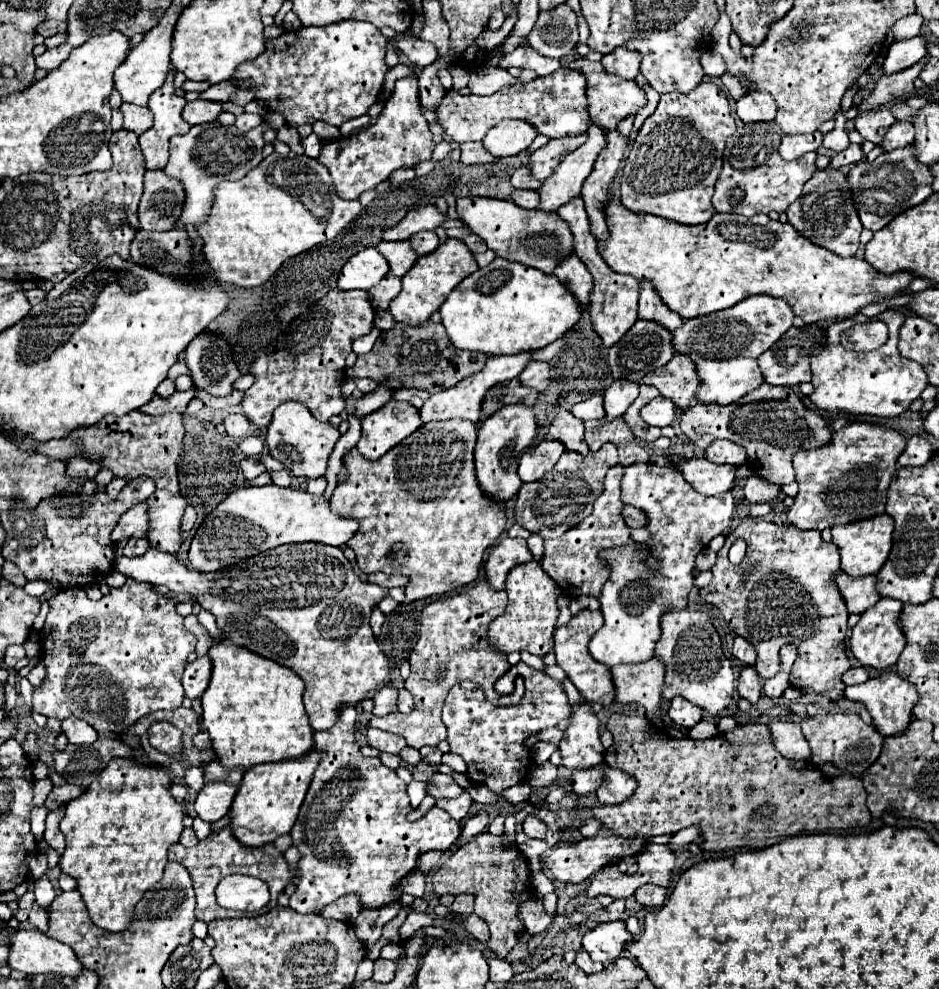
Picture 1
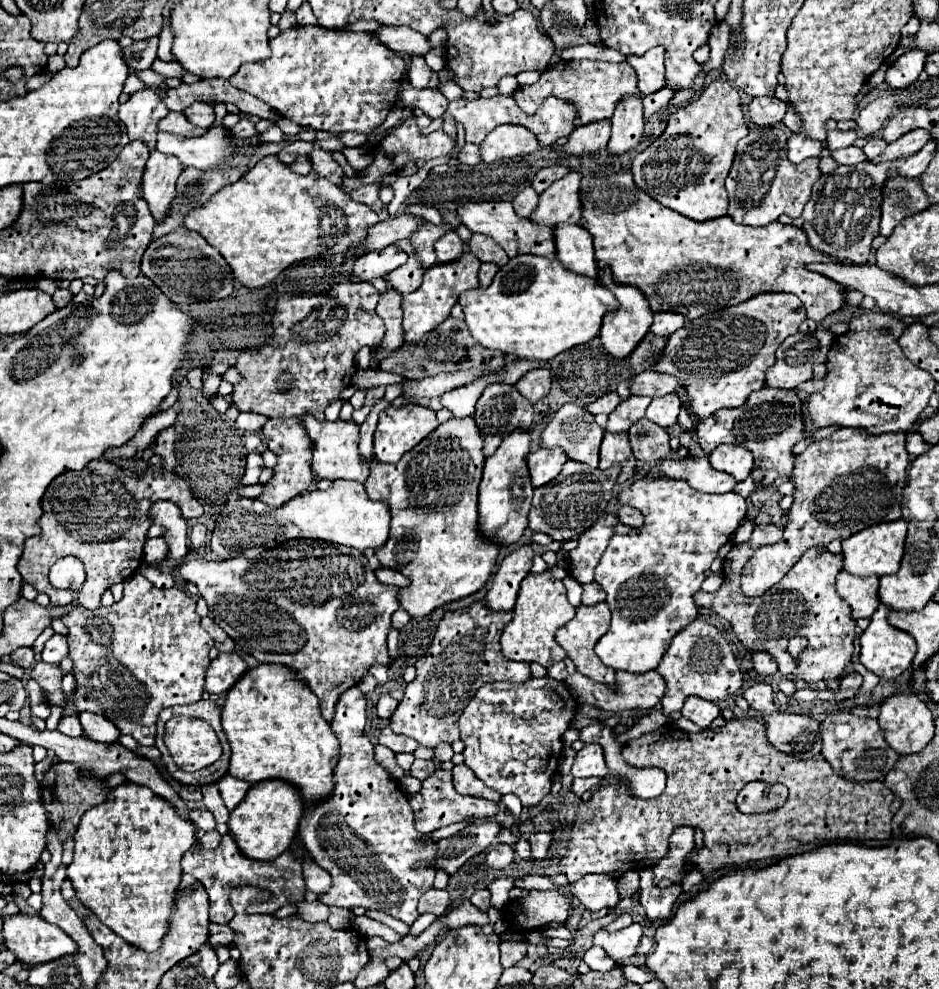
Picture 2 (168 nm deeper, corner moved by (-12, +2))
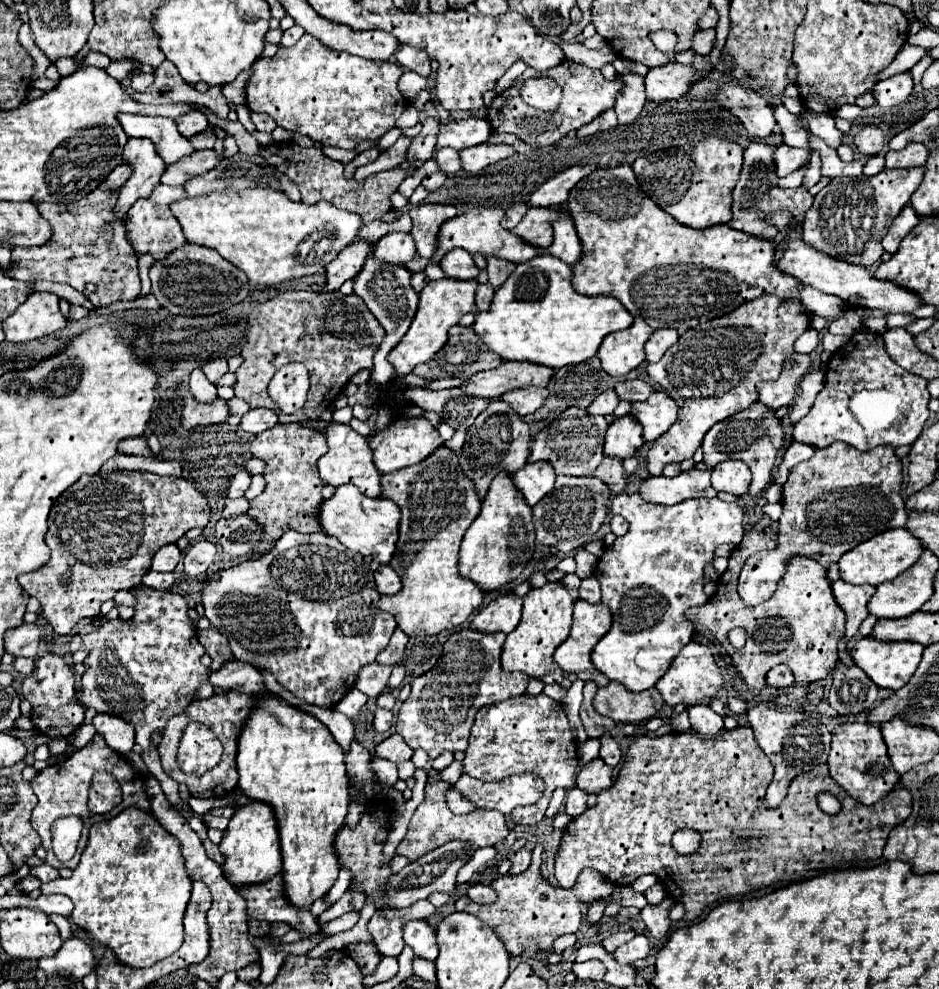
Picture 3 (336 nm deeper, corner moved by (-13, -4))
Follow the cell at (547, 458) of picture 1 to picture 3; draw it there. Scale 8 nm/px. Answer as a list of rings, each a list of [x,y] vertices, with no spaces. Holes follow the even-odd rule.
[[[535,462],[535,464],[525,464],[515,476],[515,488],[523,494],[525,502],[529,506],[535,506],[551,488],[555,482],[555,470],[549,466],[549,462]]]

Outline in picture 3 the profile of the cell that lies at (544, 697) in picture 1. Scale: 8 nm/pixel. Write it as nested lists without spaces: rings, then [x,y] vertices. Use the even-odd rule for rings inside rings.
[[[539,694],[539,696],[517,696],[503,700],[493,706],[485,706],[477,712],[469,748],[463,758],[463,772],[479,780],[503,780],[521,772],[535,772],[545,782],[543,798],[535,806],[519,806],[509,814],[515,824],[537,824],[543,820],[555,788],[573,788],[579,770],[577,742],[571,736],[563,704]]]

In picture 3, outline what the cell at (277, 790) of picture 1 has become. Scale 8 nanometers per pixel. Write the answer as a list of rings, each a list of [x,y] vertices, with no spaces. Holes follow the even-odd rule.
[[[249,802],[235,810],[233,818],[229,820],[227,830],[223,832],[223,840],[219,844],[221,854],[225,856],[223,874],[235,886],[259,884],[271,880],[275,874],[281,872],[281,846],[279,846],[279,830],[275,822],[275,814],[269,804],[263,802]]]

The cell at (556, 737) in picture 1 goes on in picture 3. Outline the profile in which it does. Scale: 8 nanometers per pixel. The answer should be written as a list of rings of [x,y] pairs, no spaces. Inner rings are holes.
[[[609,734],[601,736],[601,758],[607,766],[617,766],[619,760],[621,760],[621,750]]]

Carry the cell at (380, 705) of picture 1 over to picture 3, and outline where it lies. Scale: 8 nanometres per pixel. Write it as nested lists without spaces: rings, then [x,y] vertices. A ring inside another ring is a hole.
[[[377,710],[373,718],[373,730],[375,732],[387,732],[393,726],[393,712],[391,710]]]

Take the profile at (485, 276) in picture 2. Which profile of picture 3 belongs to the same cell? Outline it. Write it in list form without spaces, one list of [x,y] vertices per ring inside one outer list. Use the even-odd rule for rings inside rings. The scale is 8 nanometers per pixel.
[[[479,284],[477,288],[477,310],[489,310],[491,300],[493,300],[493,286],[491,284]]]

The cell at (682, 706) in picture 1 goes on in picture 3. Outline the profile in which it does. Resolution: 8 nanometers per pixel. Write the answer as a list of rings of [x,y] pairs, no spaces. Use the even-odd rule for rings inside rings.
[[[695,704],[687,708],[689,718],[691,718],[691,728],[693,732],[701,736],[715,736],[723,730],[723,718],[713,712],[707,704]]]

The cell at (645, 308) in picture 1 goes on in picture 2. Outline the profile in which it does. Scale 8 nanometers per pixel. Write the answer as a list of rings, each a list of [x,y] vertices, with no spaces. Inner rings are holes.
[[[654,312],[654,322],[650,332],[654,332],[656,336],[670,336],[676,330],[680,330],[684,322],[686,318],[678,312]]]

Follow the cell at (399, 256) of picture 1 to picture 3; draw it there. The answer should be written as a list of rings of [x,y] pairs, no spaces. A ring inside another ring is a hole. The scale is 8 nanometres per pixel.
[[[419,204],[409,210],[413,220],[411,236],[417,244],[417,254],[421,258],[431,258],[437,248],[437,232],[441,224],[457,216],[457,208],[451,204]]]

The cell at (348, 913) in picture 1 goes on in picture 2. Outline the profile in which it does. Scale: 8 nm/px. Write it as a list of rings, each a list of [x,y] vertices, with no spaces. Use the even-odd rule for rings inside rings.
[[[302,902],[302,904],[298,904],[298,912],[296,914],[300,914],[300,916],[304,916],[306,920],[310,920],[310,922],[322,922],[322,920],[328,920],[328,906],[324,906],[324,904],[320,904],[320,902]]]

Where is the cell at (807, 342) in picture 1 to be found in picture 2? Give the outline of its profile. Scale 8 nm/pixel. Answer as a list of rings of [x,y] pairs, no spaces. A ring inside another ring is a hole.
[[[830,330],[788,336],[776,352],[776,364],[766,372],[766,386],[792,390],[810,380],[812,368],[826,362],[832,340],[834,334]]]

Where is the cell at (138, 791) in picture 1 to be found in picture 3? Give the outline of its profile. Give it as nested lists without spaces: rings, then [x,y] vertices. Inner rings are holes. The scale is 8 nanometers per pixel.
[[[135,806],[117,818],[91,826],[89,842],[71,878],[57,878],[41,886],[42,895],[63,894],[75,904],[71,922],[85,930],[91,940],[113,950],[117,960],[131,968],[147,968],[179,950],[183,944],[183,914],[191,894],[191,878],[185,872],[181,844],[153,816]]]

